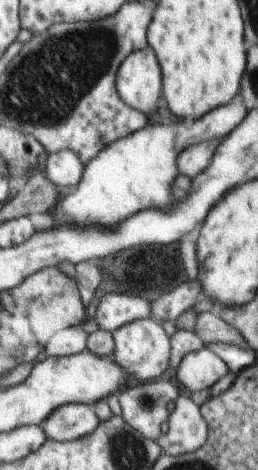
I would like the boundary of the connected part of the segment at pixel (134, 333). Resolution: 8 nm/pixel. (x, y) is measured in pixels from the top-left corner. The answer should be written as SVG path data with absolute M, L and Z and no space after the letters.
M150 317L131 321L112 334L115 341L112 359L125 369L132 382L145 383L152 381L154 377L168 375L171 337L156 319Z

